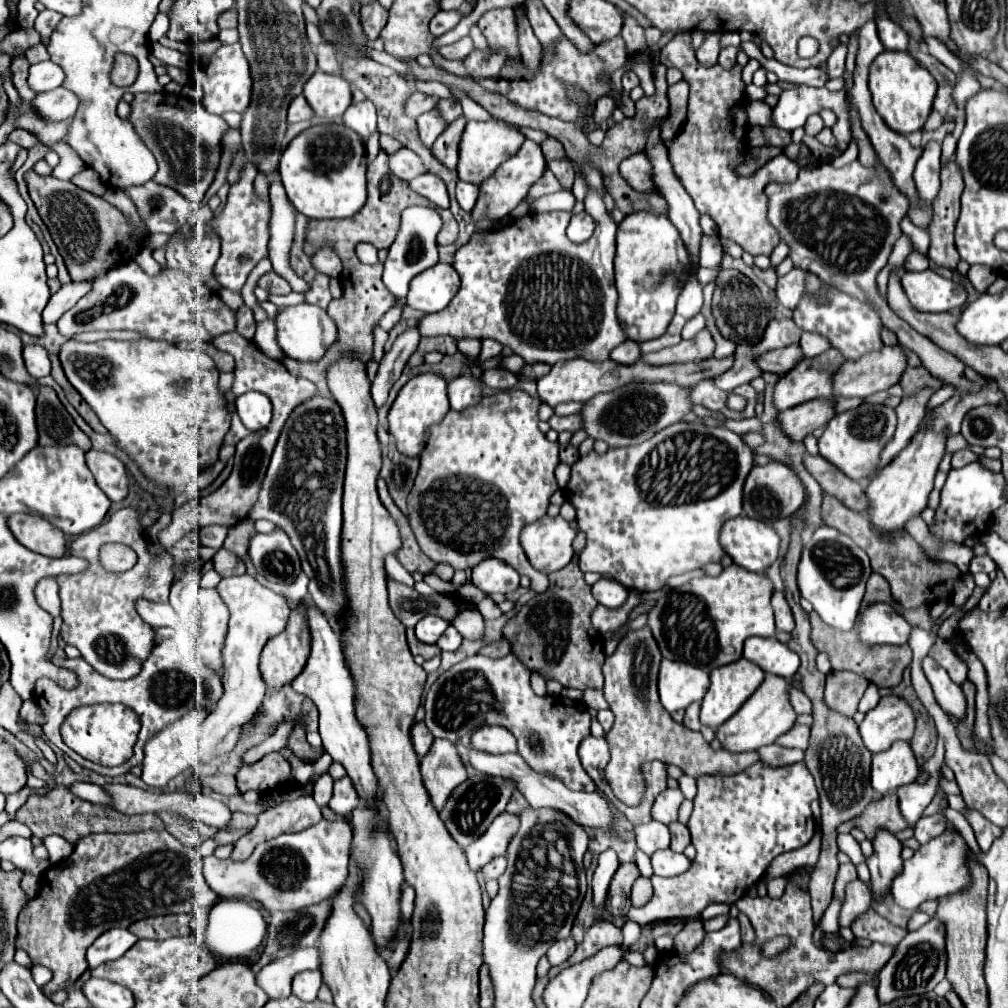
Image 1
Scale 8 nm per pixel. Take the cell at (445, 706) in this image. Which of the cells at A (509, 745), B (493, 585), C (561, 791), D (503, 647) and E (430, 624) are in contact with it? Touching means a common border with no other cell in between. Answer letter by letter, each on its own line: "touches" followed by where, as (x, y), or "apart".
A: touches (497, 725)
B: apart
C: touches (529, 765)
D: touches (492, 657)
E: apart

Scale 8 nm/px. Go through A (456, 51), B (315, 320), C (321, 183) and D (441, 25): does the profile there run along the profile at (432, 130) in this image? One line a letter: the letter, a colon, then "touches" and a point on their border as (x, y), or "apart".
A: apart
B: apart
C: apart
D: apart

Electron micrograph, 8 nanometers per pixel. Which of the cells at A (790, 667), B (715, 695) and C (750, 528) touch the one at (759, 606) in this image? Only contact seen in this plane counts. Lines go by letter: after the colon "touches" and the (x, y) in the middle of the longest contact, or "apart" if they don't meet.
A: touches (756, 636)
B: touches (725, 664)
C: touches (748, 569)

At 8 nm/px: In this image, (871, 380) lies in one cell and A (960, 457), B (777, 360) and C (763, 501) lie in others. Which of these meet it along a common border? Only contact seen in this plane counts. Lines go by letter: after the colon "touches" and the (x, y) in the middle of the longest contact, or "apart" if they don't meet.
A: apart
B: apart
C: apart

